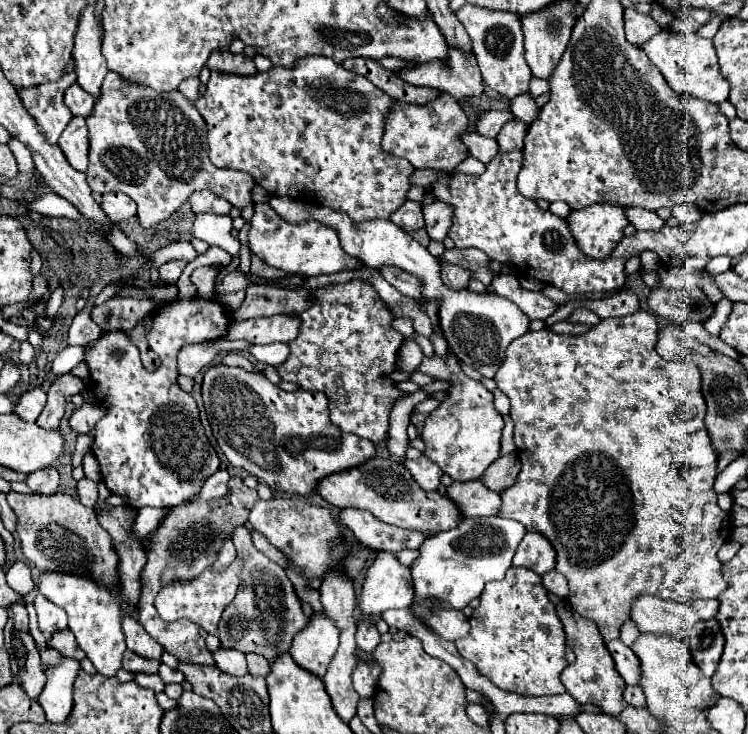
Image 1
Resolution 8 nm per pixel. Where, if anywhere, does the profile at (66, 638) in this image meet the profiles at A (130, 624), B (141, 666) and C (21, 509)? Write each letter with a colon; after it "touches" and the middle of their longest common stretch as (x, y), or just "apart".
A: apart
B: apart
C: apart

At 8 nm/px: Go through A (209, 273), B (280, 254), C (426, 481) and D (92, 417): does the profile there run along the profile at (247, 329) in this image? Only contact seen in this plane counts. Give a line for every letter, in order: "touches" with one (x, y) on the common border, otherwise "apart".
A: apart
B: apart
C: apart
D: apart

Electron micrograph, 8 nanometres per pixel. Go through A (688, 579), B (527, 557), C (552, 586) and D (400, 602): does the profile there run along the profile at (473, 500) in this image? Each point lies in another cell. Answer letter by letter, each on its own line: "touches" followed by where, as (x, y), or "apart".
A: touches (500, 504)
B: apart
C: apart
D: apart

